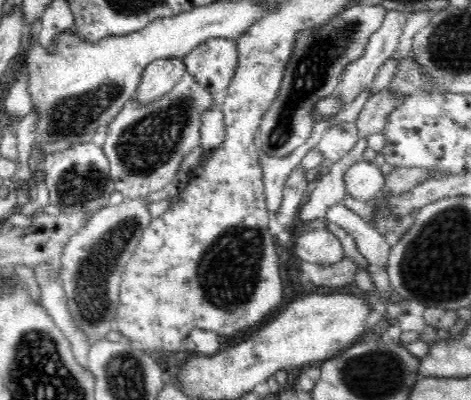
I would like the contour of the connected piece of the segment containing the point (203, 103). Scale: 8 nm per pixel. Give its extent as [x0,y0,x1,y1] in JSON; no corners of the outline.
[103,73,219,199]

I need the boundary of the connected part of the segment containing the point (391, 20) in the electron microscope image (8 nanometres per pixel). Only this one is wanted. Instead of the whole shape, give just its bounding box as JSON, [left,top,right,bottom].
[338,10,408,104]

